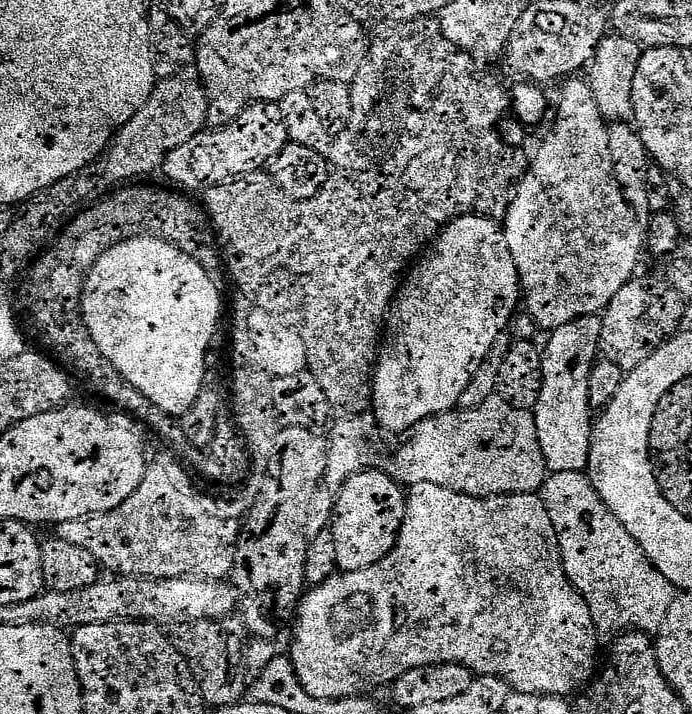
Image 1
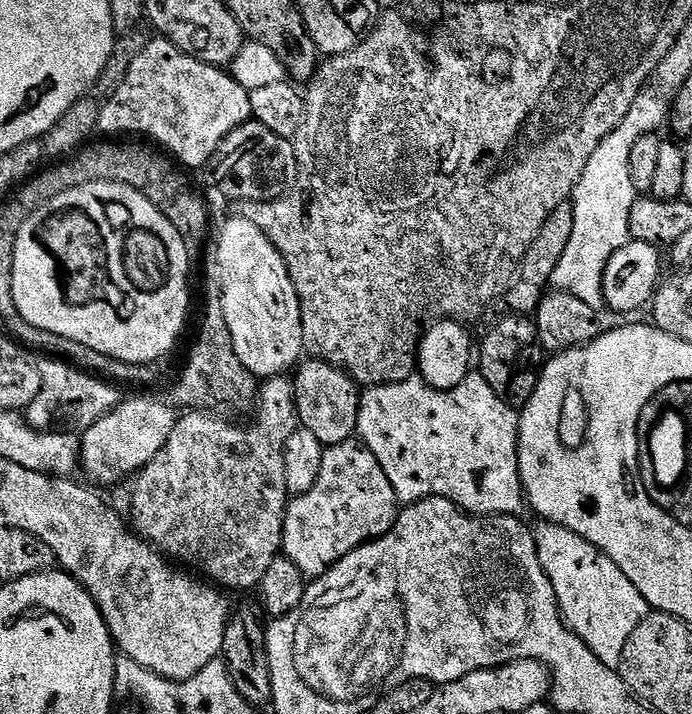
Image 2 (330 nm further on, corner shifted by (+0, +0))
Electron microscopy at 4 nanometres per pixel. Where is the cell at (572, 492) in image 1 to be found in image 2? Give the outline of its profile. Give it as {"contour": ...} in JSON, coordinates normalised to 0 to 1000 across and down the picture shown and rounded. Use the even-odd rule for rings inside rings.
{"contour":[[[780,731],[776,735],[772,739],[772,749],[777,782],[783,787],[783,798],[792,805],[801,821],[803,842],[816,874],[825,880],[829,889],[841,894],[841,899],[876,934],[886,938],[895,937],[899,927],[899,910],[905,905],[910,888],[916,888],[916,882],[922,882],[922,877],[938,860],[939,853],[934,838],[928,838],[928,832],[922,832],[916,815],[910,815],[910,810],[905,810],[905,804],[899,804],[899,798],[893,798],[893,793],[887,793],[883,782],[873,773],[866,773],[857,762],[847,759],[840,751],[829,748],[822,739],[816,739],[814,734]]]}

